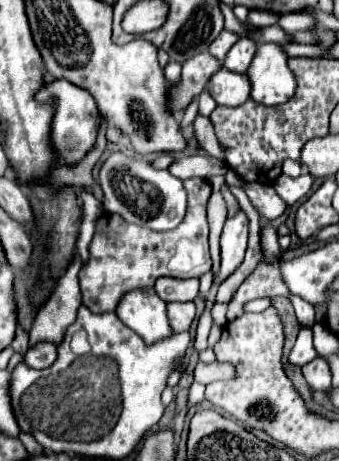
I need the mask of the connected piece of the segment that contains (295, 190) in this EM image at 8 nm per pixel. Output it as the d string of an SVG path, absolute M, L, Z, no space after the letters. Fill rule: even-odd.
M303 172L299 178L287 178L287 176L279 176L277 182L273 182L273 188L277 190L277 194L291 206L297 200L301 200L313 186L313 176L309 172Z

